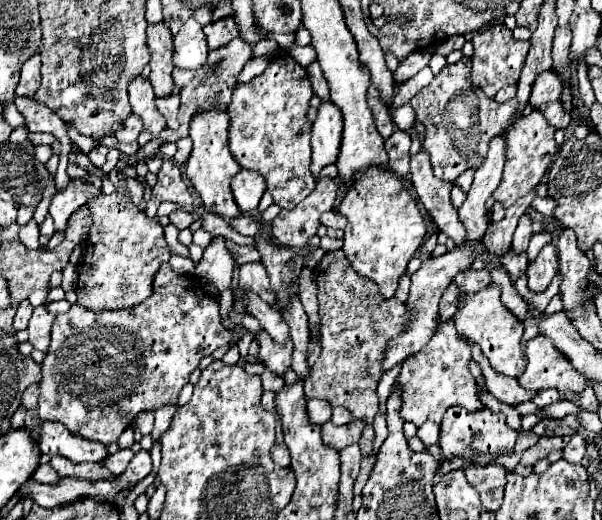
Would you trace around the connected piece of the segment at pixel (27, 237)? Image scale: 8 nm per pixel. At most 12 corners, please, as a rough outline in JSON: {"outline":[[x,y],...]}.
{"outline":[[34,220],[20,228],[26,246],[40,246],[40,230]]}

